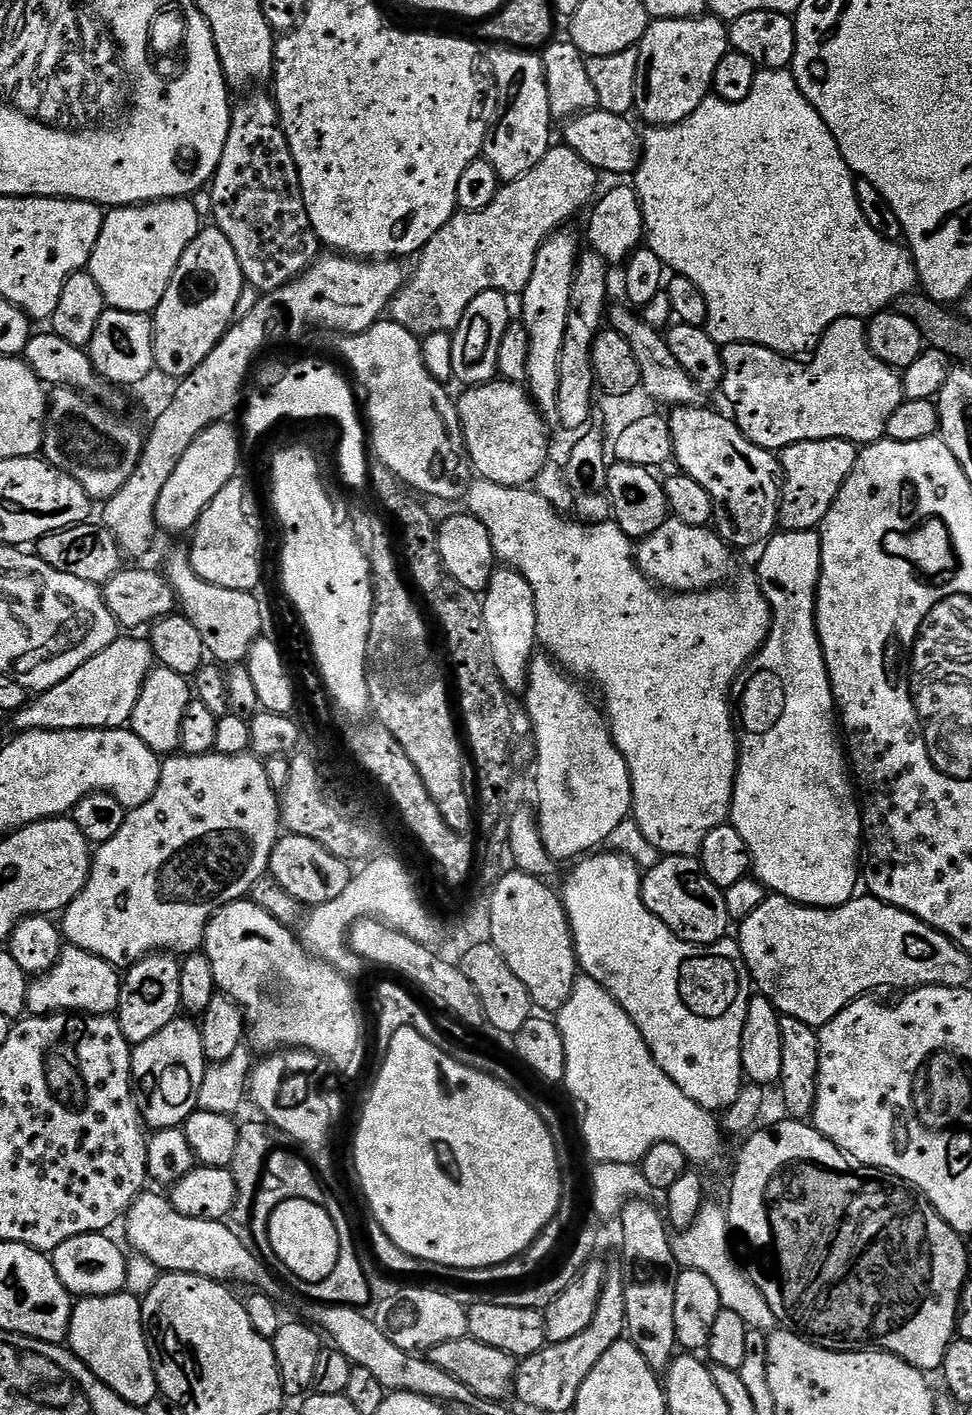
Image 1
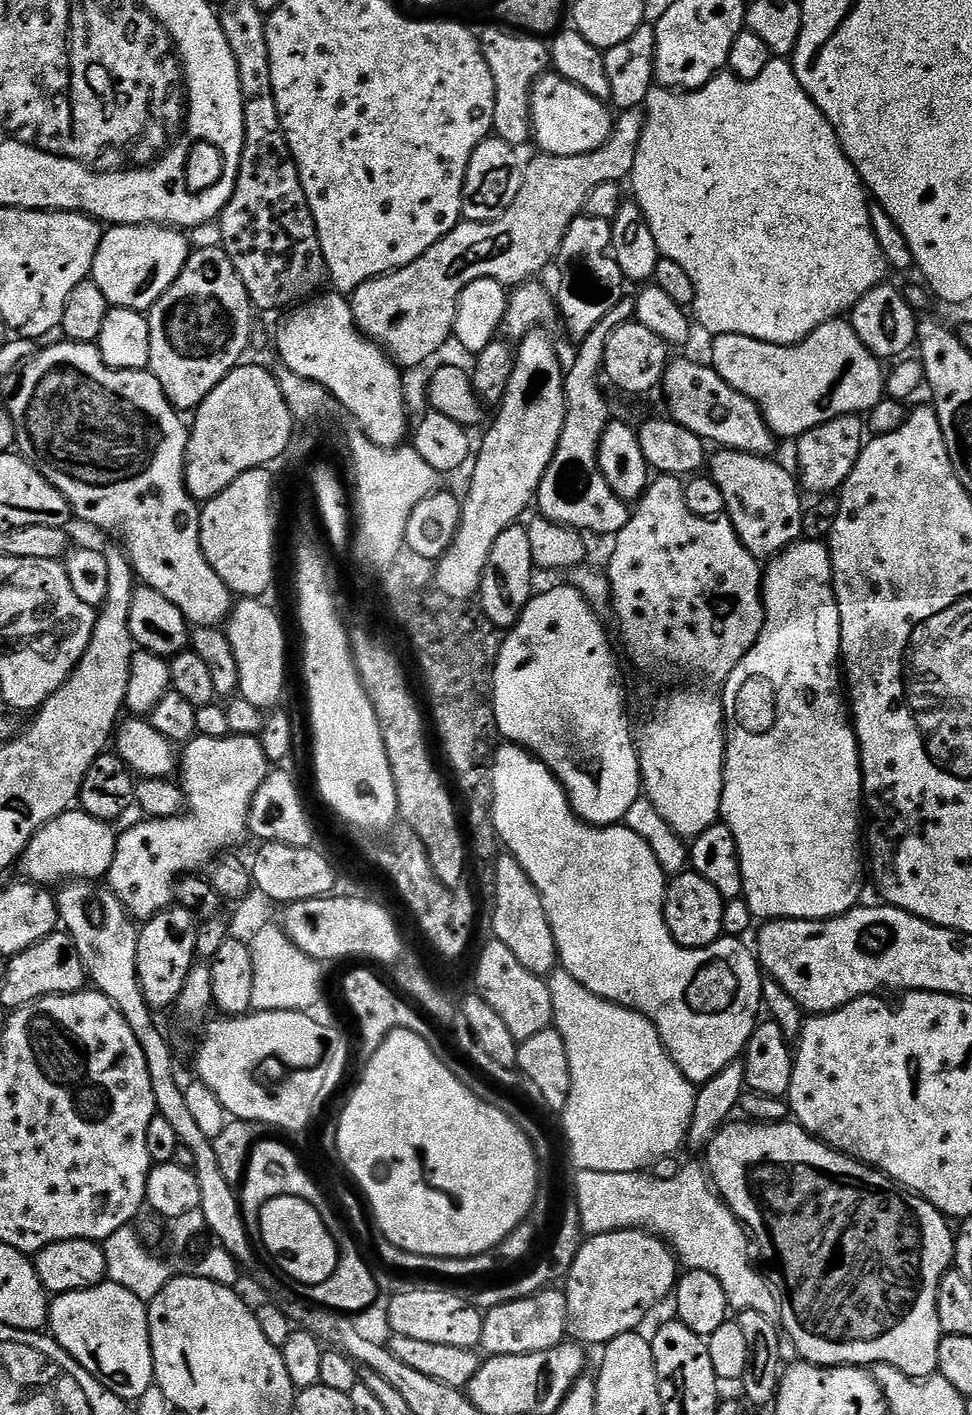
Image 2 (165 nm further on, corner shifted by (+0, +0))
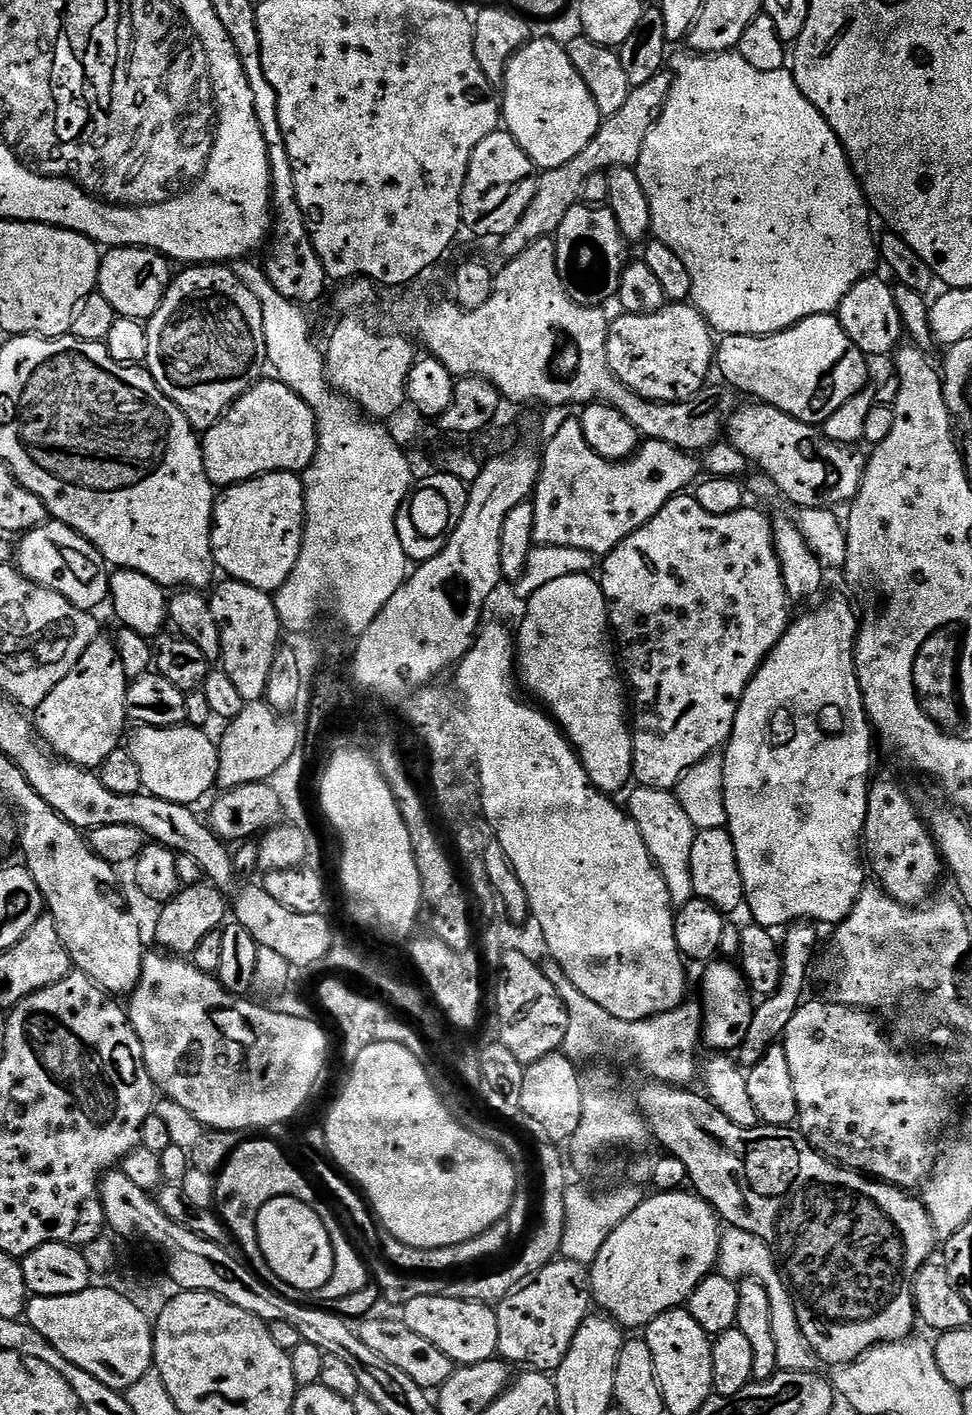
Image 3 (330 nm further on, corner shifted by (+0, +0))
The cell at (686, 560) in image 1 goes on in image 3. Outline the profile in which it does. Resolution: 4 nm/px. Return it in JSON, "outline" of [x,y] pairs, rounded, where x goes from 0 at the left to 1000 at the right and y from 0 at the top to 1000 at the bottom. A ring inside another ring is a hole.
{"outline":[[[701,349],[694,351],[665,372],[652,375],[648,380],[644,380],[620,394],[619,401],[615,404],[617,416],[621,418],[621,422],[626,426],[626,440],[632,447],[633,454],[636,456],[636,466],[640,470],[641,477],[644,478],[645,486],[654,491],[654,506],[649,507],[650,516],[650,548],[653,553],[659,557],[676,557],[677,558],[694,558],[697,553],[718,539],[734,534],[738,530],[748,527],[755,509],[759,505],[759,499],[763,496],[763,490],[776,479],[778,474],[782,473],[782,468],[787,466],[794,461],[796,457],[805,451],[807,446],[811,445],[813,435],[811,435],[811,427],[813,422],[805,403],[800,397],[800,392],[794,380],[794,367],[786,365],[778,358],[766,358],[755,363],[730,363],[718,358],[715,350]]]}

